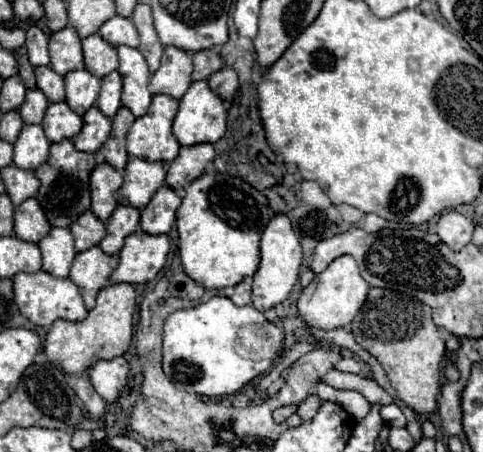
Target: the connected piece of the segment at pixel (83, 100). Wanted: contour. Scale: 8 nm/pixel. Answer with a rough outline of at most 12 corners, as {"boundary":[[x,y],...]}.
{"boundary":[[87,69],[65,77],[65,103],[77,115],[95,105],[99,79]]}

